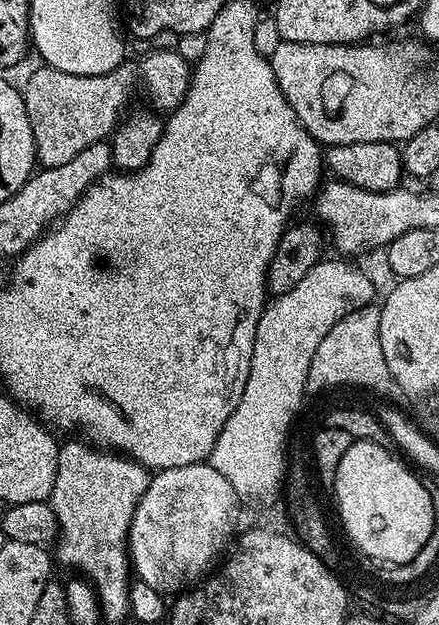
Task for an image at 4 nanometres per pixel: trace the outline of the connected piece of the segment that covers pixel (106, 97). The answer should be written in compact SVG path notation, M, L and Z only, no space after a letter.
M122 65L105 75L57 71L38 66L21 87L26 114L33 130L36 162L42 167L57 167L95 142L106 140L117 126L121 110L133 87L133 71Z

